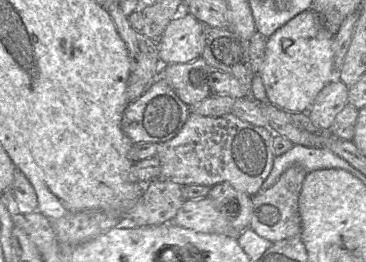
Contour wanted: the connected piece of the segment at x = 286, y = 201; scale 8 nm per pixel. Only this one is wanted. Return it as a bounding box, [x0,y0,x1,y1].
[249,165,307,243]

